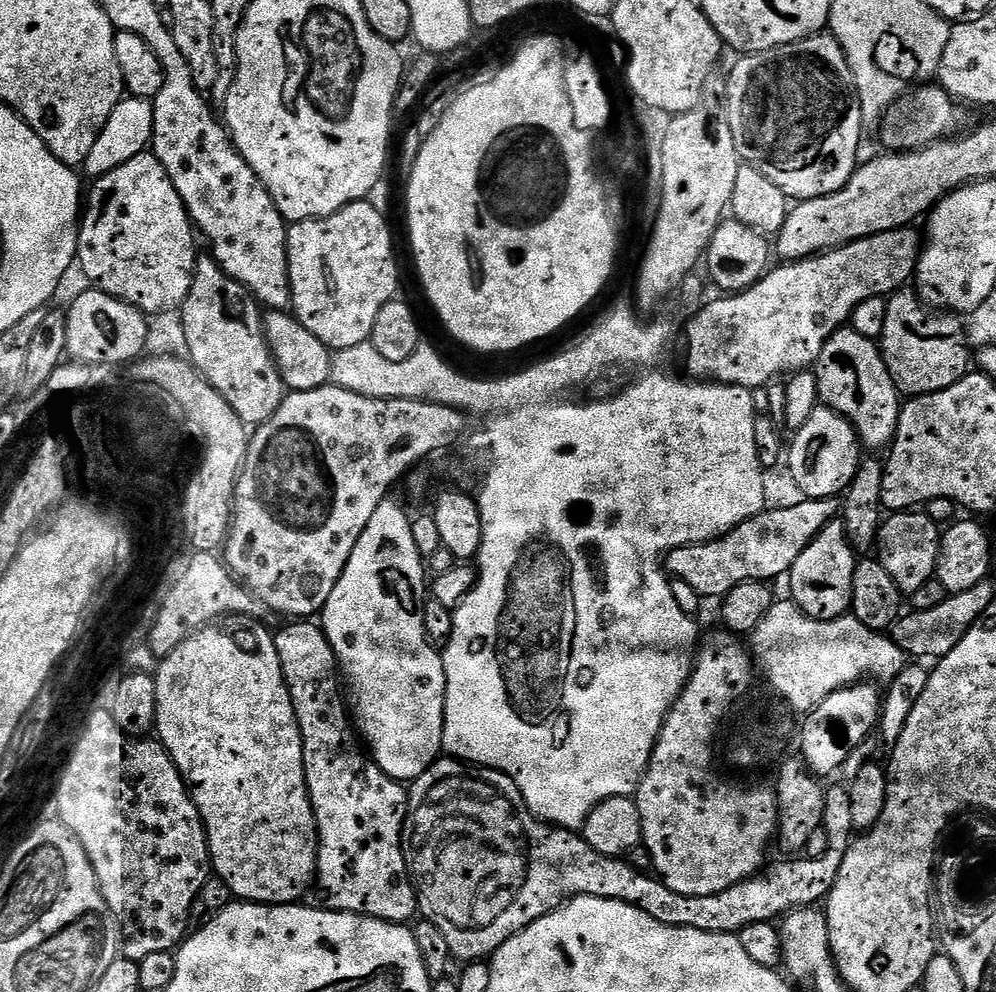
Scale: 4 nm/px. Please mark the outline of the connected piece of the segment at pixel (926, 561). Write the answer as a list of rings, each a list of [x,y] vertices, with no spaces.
[[[924,510],[893,512],[881,523],[878,559],[882,566],[886,566],[886,574],[894,578],[901,593],[911,594],[918,590],[918,586],[923,586],[927,580],[935,577],[941,535],[941,525],[929,518],[927,511]]]

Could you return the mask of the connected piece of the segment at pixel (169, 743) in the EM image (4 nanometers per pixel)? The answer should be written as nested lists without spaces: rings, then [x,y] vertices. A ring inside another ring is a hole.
[[[226,616],[219,622],[213,622],[199,630],[193,631],[189,634],[180,645],[174,649],[169,656],[163,657],[159,661],[160,669],[154,672],[156,677],[156,723],[154,725],[155,735],[158,737],[164,749],[170,754],[170,758],[174,762],[174,766],[178,766],[178,770],[182,774],[185,784],[188,786],[188,792],[192,796],[194,806],[198,806],[198,814],[202,818],[204,823],[204,829],[208,835],[208,849],[212,855],[212,872],[222,881],[226,882],[226,886],[232,891],[233,897],[240,902],[251,902],[254,904],[295,904],[305,899],[304,895],[309,892],[316,882],[316,863],[318,862],[318,850],[320,849],[320,831],[316,825],[316,815],[314,814],[314,806],[312,805],[312,799],[308,793],[308,783],[306,782],[306,770],[304,769],[304,743],[302,742],[302,734],[300,733],[300,727],[298,726],[298,718],[294,714],[294,706],[292,705],[292,699],[288,693],[288,687],[284,681],[284,675],[282,674],[282,666],[280,665],[280,655],[276,649],[276,637],[270,631],[267,632],[262,625],[256,621],[256,618],[252,616]]]

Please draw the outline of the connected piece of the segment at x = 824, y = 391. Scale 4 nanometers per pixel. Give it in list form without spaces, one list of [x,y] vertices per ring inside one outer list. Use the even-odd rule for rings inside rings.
[[[851,326],[840,328],[829,338],[826,346],[822,346],[822,354],[816,359],[814,371],[820,404],[846,416],[865,449],[887,449],[896,439],[902,396],[890,378],[890,370],[879,343],[862,338],[862,334],[858,334]]]

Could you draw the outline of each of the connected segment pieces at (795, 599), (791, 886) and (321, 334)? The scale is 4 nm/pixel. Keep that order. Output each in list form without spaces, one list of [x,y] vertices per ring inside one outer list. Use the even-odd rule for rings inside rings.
[[[843,519],[828,523],[812,539],[810,546],[798,554],[792,571],[787,573],[788,588],[792,603],[797,604],[810,618],[832,620],[849,615],[854,590],[854,570],[858,563],[858,553],[848,540]]]
[[[480,767],[478,796],[474,794],[474,798],[478,802],[478,830],[462,830],[462,834],[460,832],[450,834],[450,836],[456,836],[456,842],[462,842],[462,852],[440,854],[440,856],[458,856],[458,874],[454,874],[454,890],[452,892],[434,892],[434,896],[432,896],[432,892],[416,892],[419,915],[425,920],[432,920],[434,926],[438,926],[438,930],[442,930],[442,934],[446,934],[446,942],[450,946],[453,957],[457,961],[464,960],[463,962],[480,962],[491,957],[492,953],[497,952],[511,936],[518,934],[538,918],[550,914],[561,904],[571,900],[573,896],[593,896],[594,898],[626,902],[630,906],[650,914],[650,918],[654,918],[666,926],[693,928],[718,934],[727,932],[739,934],[743,928],[754,922],[776,922],[798,908],[811,908],[827,901],[830,890],[838,878],[838,870],[842,870],[842,858],[848,853],[848,847],[851,846],[854,833],[857,831],[854,826],[847,787],[829,787],[824,793],[824,823],[822,827],[826,830],[826,854],[822,854],[822,858],[785,859],[788,861],[776,868],[776,884],[764,884],[763,875],[757,874],[721,892],[705,896],[687,896],[670,890],[670,886],[666,886],[663,880],[655,875],[639,872],[635,866],[628,863],[627,859],[598,854],[598,850],[591,848],[584,840],[583,835],[567,828],[549,826],[545,821],[533,816],[527,808],[518,807],[516,783],[505,772],[495,772],[493,768]],[[494,868],[500,868],[500,874],[514,874],[514,872],[522,874],[526,870],[530,878],[520,894],[520,898],[498,918],[496,924],[464,924],[464,920],[470,916],[468,912],[470,912],[470,904],[472,904],[472,892],[468,892],[468,888],[462,888],[462,874],[466,874],[464,884],[468,884],[468,880],[470,880],[470,886],[474,886],[474,884],[478,884],[478,880],[482,880]]]
[[[367,199],[356,200],[320,220],[297,220],[288,229],[288,280],[292,284],[291,311],[297,322],[310,330],[333,353],[369,343],[382,306],[397,299],[400,272],[392,249],[392,232],[386,216],[374,210]]]

